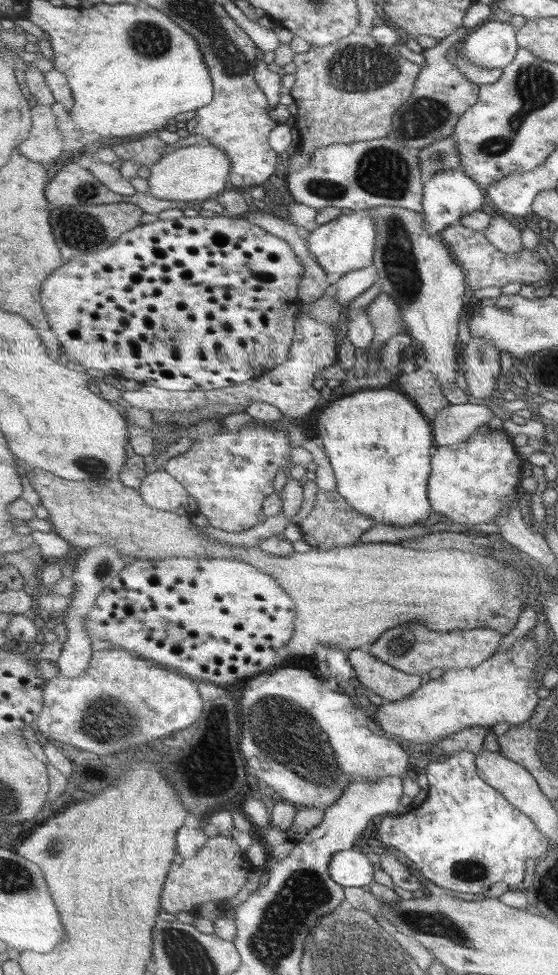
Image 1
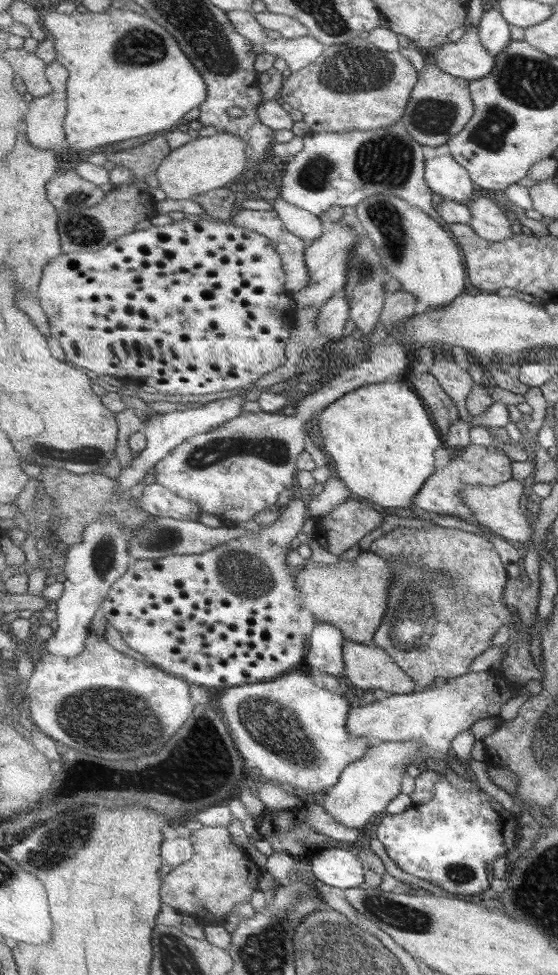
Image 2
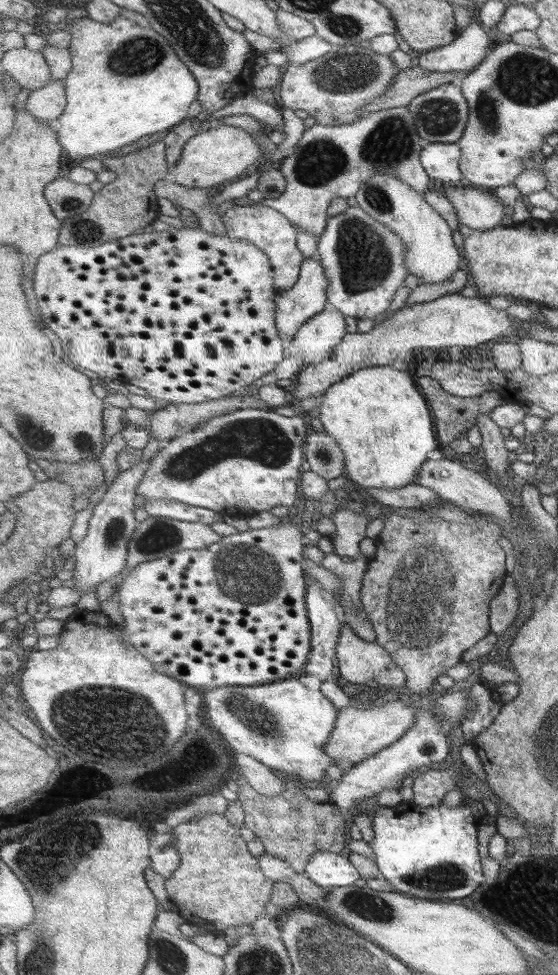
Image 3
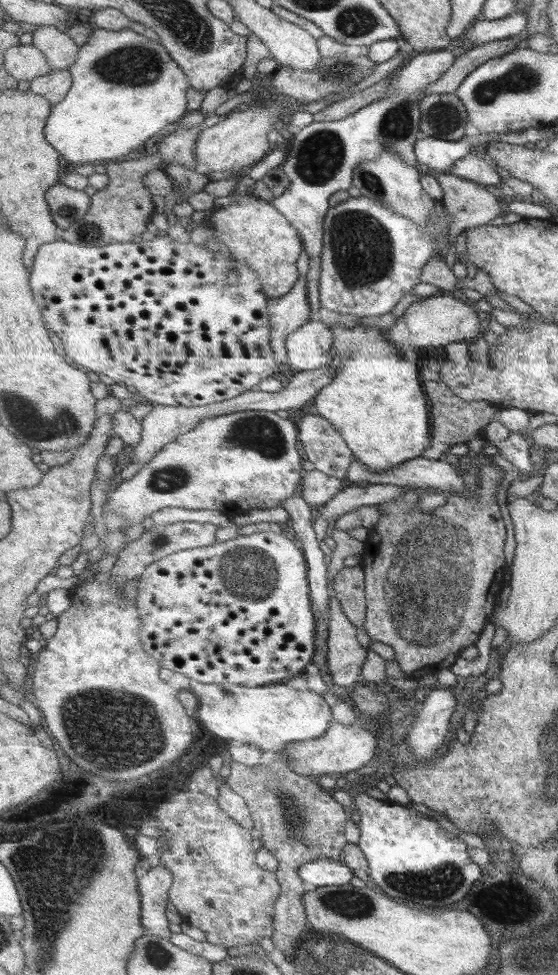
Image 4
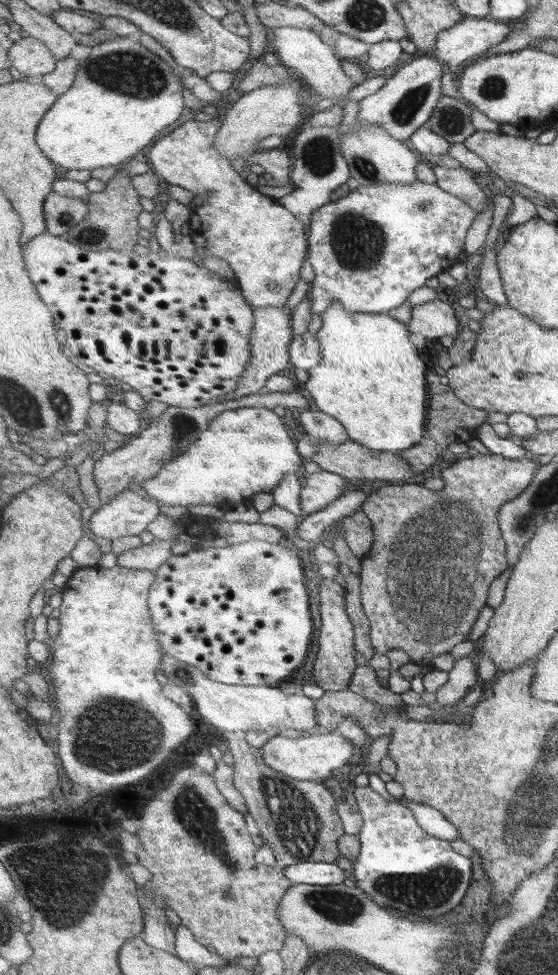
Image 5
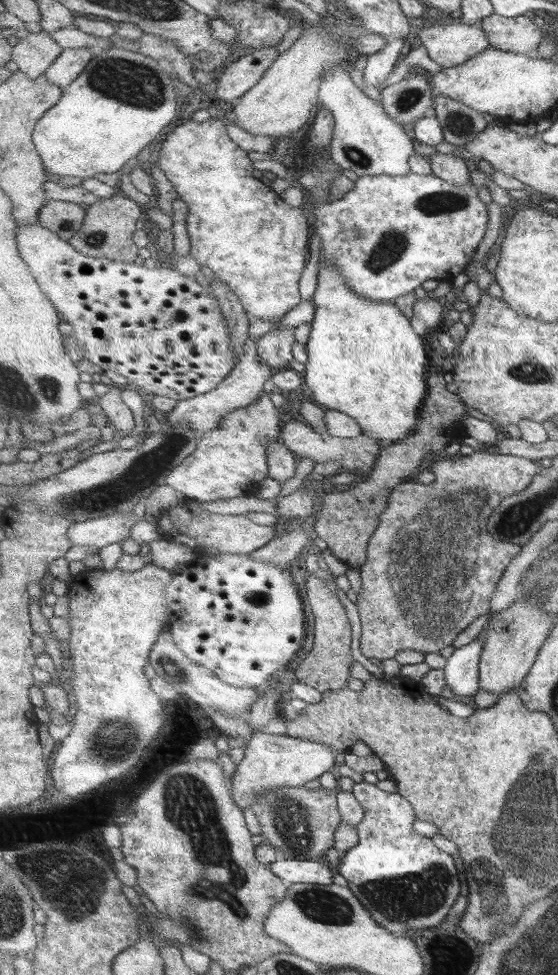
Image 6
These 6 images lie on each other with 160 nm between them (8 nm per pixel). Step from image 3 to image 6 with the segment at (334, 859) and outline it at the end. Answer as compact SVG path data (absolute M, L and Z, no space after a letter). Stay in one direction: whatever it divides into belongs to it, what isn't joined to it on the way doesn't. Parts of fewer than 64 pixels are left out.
M278 859L269 864L270 869L288 885L299 883L333 884L335 870L319 860Z

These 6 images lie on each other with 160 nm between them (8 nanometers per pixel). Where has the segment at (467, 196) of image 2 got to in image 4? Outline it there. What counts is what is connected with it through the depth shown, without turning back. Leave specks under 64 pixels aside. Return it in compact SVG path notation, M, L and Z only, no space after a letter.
M470 128L469 133L458 141L423 136L416 142L415 152L418 162L425 164L435 173L451 173L453 163L469 155L471 146L485 146L491 138L483 136L479 130Z

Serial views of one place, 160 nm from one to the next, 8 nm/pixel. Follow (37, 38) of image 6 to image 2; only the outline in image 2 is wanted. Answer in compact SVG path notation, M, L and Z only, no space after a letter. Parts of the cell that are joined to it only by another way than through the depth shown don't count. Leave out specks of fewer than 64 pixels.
M21 48L6 50L1 55L10 61L14 72L25 81L28 92L33 97L42 97L54 91L54 86L47 78L48 64L36 52Z

